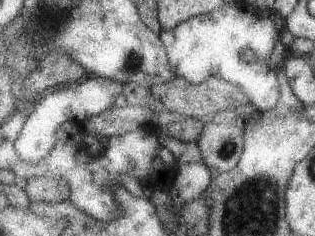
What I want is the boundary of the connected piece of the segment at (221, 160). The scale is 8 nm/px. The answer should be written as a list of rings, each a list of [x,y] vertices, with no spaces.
[[[205,120],[198,140],[203,160],[212,173],[231,171],[240,162],[245,149],[245,130],[236,124]]]

